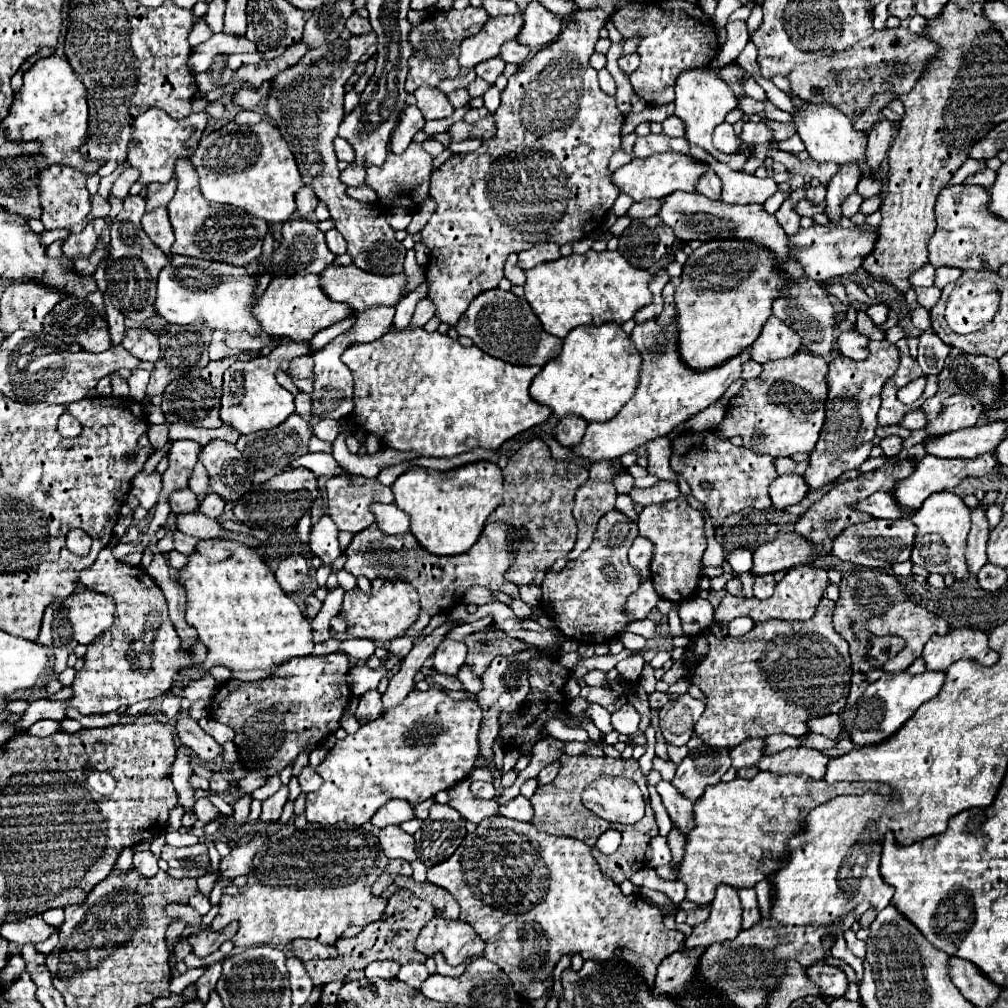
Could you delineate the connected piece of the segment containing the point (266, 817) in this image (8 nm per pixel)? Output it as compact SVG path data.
M281 785L281 789L273 797L263 801L263 811L261 811L259 819L261 821L279 821L287 799L289 799L289 789L287 789L287 785Z

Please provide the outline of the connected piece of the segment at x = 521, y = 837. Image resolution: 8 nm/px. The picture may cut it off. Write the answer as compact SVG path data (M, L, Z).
M495 815L495 817L483 819L483 821L477 825L477 829L475 829L473 833L467 833L467 837L465 837L463 843L459 845L459 849L457 849L447 861L443 861L443 863L439 863L439 865L427 869L427 881L435 883L435 885L439 885L439 887L443 887L443 889L447 889L447 891L459 901L459 905L461 905L461 915L459 915L459 919L465 921L465 923L469 923L469 925L473 925L475 933L479 933L479 937L487 943L483 957L489 959L489 961L493 961L495 965L499 965L499 967L509 975L509 979L513 981L515 991L517 991L517 993L521 995L521 999L525 999L525 1001L539 999L539 997L551 987L551 971L553 971L553 967L557 965L557 961L561 959L561 955L581 953L583 959L607 961L607 959L613 957L613 951L615 951L617 947L625 947L625 949L627 949L627 951L623 953L625 961L631 963L631 967L637 969L639 975L641 975L641 977L647 981L647 985L651 987L653 981L655 981L655 969L657 969L657 965L661 963L661 959L667 957L669 953L677 951L677 949L681 947L683 939L685 939L685 935L683 935L681 931L675 931L675 929L671 931L671 929L667 929L667 927L663 925L663 917L661 917L659 909L657 909L655 905L649 905L647 901L643 901L643 897L641 897L639 893L623 895L621 889L619 889L619 885L615 885L615 881L611 881L611 877L607 877L607 875L599 869L597 861L593 859L593 855L591 855L591 851L589 851L589 845L585 845L583 841L573 839L573 837L569 839L569 837L555 837L555 835L549 835L549 833L541 833L541 831L537 831L535 825L531 825L531 823L507 819L507 817L503 817L503 815Z

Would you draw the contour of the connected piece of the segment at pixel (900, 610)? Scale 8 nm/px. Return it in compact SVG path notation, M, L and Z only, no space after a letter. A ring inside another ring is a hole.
M903 601L903 603L897 603L895 607L891 607L885 615L873 617L871 621L867 621L867 629L869 629L871 633L875 633L875 635L895 633L895 635L901 635L901 637L907 641L905 649L903 649L901 653L897 653L891 661L887 661L885 667L883 667L883 669L889 671L889 673L899 673L899 671L905 671L905 669L913 663L913 659L921 655L923 645L927 643L929 635L947 633L947 631L949 631L949 623L947 623L943 617L931 613L931 611L929 611L927 607L923 607L923 605L917 605L917 603L913 603L913 601Z

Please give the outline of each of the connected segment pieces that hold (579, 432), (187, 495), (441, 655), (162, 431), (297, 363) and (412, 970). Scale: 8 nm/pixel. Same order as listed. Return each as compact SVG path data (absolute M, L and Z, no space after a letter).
M563 417L557 425L557 435L555 437L559 437L559 443L563 447L575 449L583 439L585 429L587 429L587 423L581 417Z
M183 489L183 491L175 491L169 495L169 505L171 505L171 511L173 513L197 513L199 511L199 499L189 491L189 489Z
M445 639L439 643L439 649L435 651L433 667L445 675L457 675L459 667L465 663L465 655L467 655L465 643Z
M156 424L149 425L147 435L149 436L149 441L153 449L160 449L167 443L168 433L169 429L167 425L156 425Z
M309 355L297 357L295 361L289 363L289 375L291 377L299 377L299 379L307 379L313 373L313 359Z
M407 963L407 965L401 965L399 973L397 973L397 979L399 981L405 981L407 985L413 985L415 989L421 987L421 983L429 977L429 971L425 969L423 963Z

